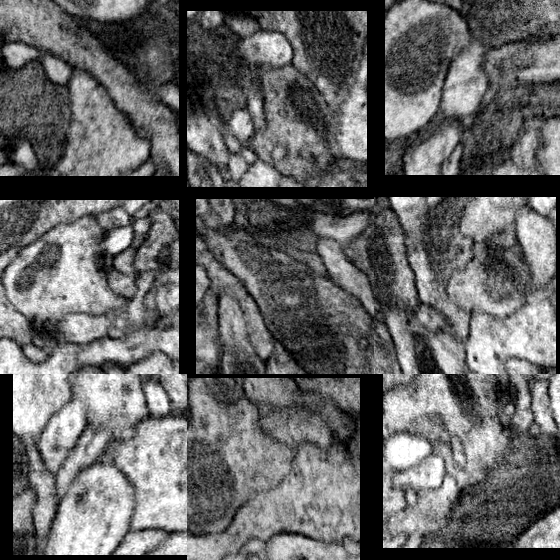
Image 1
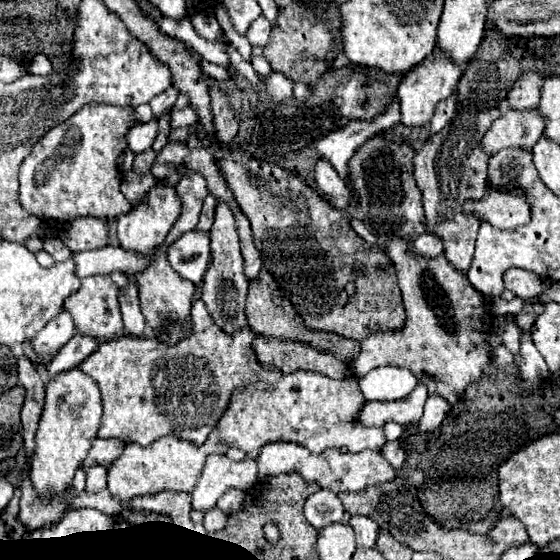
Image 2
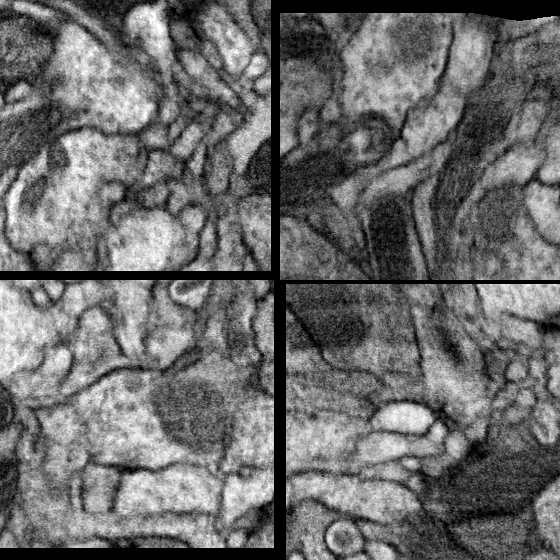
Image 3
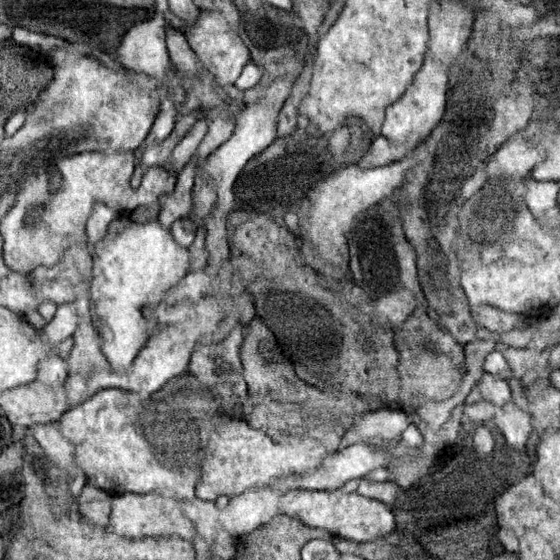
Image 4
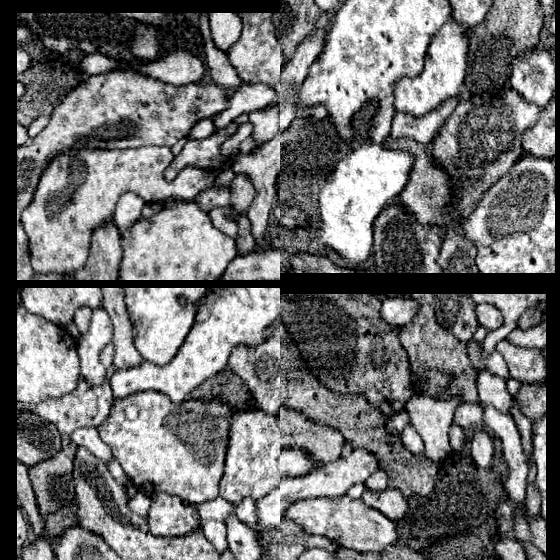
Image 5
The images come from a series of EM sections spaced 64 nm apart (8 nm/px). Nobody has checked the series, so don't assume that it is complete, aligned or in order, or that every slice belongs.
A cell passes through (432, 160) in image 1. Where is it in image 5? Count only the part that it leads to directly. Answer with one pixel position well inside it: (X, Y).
(446, 65)

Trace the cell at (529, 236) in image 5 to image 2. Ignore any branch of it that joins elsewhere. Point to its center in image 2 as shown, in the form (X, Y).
(549, 247)

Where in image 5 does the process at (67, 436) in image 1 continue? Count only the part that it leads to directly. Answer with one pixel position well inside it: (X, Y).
(90, 344)

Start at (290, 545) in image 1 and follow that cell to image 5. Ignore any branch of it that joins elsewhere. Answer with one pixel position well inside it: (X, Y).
(349, 523)

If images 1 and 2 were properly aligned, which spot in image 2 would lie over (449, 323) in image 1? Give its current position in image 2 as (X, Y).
(454, 241)

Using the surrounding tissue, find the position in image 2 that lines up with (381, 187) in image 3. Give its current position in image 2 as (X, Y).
(377, 146)

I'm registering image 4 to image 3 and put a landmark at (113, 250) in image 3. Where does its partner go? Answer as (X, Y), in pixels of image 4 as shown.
(108, 269)

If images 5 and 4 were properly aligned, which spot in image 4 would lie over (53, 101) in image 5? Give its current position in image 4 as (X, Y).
(25, 100)

